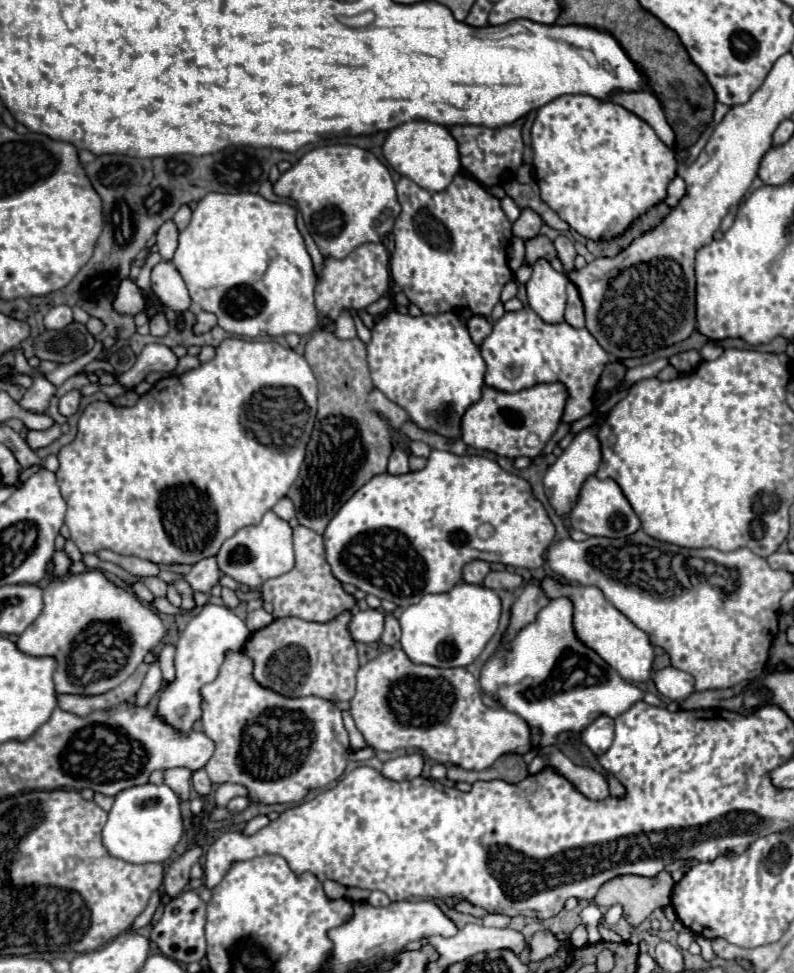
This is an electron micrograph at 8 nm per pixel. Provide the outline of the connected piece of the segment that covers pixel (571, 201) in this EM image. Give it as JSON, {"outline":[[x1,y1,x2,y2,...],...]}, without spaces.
{"outline":[[583,94,559,96,539,108,531,128,531,146,535,152,535,178,543,200,565,222,569,222,571,228,591,240,607,240,623,234,637,216,665,198,667,184,677,172,675,152,661,142,645,120,611,100,599,100]]}

